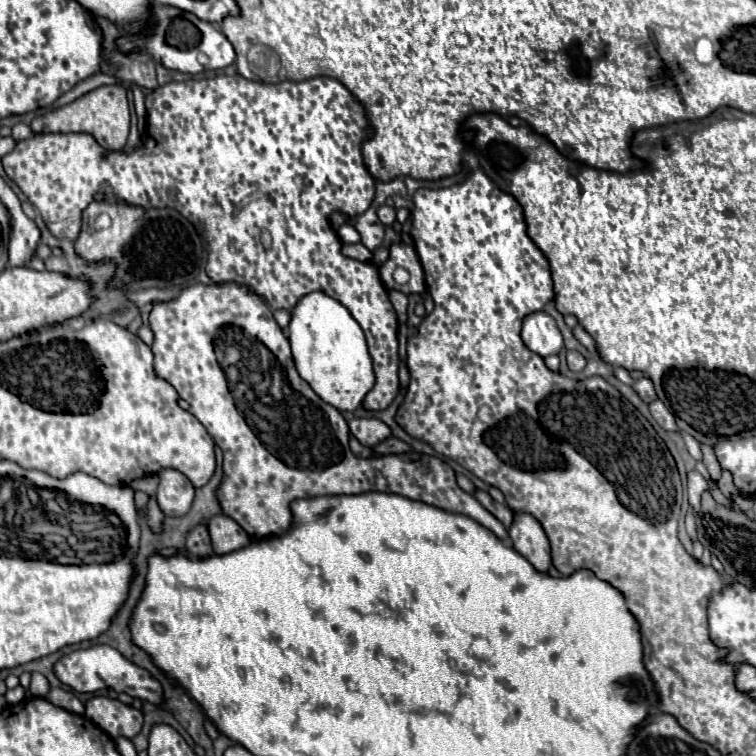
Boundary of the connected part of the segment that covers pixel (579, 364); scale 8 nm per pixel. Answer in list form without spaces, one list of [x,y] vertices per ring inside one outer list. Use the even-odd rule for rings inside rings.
[[[567,351],[567,365],[571,371],[583,371],[587,361],[579,351]]]

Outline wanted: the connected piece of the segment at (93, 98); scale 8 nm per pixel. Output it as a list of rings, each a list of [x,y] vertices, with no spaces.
[[[105,85],[85,93],[83,97],[75,99],[73,103],[59,107],[51,113],[39,115],[33,119],[35,133],[91,133],[103,149],[115,151],[123,149],[129,135],[129,105],[127,105],[127,91],[123,85]]]

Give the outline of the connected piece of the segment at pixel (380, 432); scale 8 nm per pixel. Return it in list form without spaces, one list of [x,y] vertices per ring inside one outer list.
[[[377,417],[351,419],[349,429],[359,439],[359,443],[367,445],[367,447],[375,447],[377,443],[381,443],[381,441],[391,437],[391,429]]]

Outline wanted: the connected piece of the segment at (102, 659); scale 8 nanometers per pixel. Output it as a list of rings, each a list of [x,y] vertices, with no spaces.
[[[95,645],[95,647],[77,649],[69,655],[63,655],[53,665],[53,673],[63,685],[71,687],[75,693],[95,693],[101,689],[113,689],[115,693],[127,693],[131,697],[149,701],[153,705],[159,705],[163,699],[161,683],[155,681],[145,669],[127,661],[119,651],[113,651],[113,647],[109,645]]]

